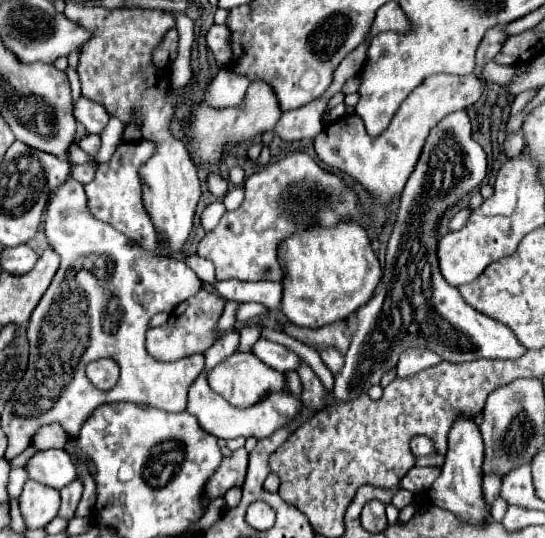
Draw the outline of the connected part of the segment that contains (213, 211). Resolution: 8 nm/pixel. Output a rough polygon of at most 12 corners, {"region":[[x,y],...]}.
{"region":[[222,202],[209,204],[201,214],[203,228],[211,230],[226,209]]}

